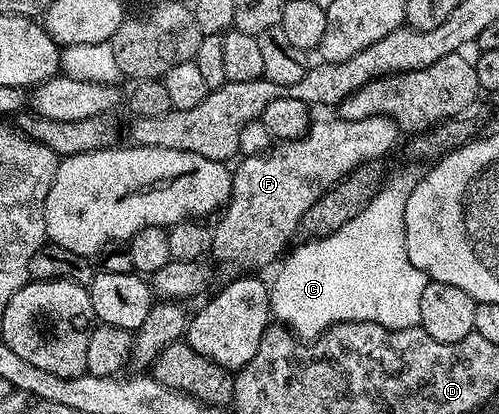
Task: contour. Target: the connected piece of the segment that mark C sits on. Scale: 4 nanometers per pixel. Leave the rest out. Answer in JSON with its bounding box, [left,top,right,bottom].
[269,172,428,341]

